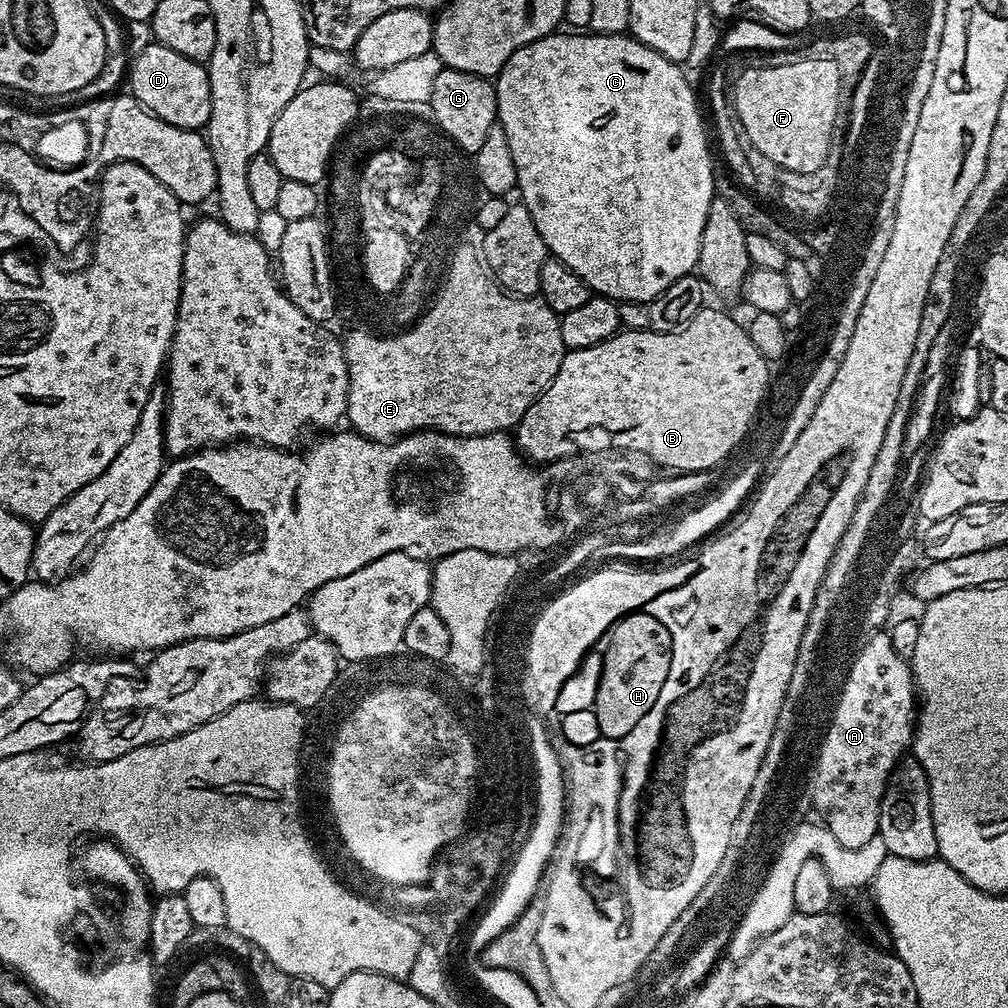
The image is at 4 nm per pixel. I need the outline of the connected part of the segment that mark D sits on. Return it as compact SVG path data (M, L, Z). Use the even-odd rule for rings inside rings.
M150 43L142 54L131 61L131 99L170 126L200 130L210 118L210 78L201 61L191 60L158 43Z

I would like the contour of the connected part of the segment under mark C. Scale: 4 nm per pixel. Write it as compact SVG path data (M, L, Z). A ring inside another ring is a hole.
M560 30L553 35L543 36L526 46L522 46L518 50L514 50L514 54L510 54L510 58L505 62L504 69L501 70L499 76L495 77L496 119L506 134L506 142L510 142L510 155L514 158L514 170L516 171L516 188L521 196L519 196L519 199L522 201L526 210L529 211L530 218L533 219L535 226L537 226L538 233L541 234L542 241L545 242L549 253L555 259L562 261L566 266L570 266L570 270L574 270L574 274L578 274L578 278L582 278L582 282L586 282L597 296L607 296L608 299L617 302L626 300L651 302L655 296L662 294L662 290L666 290L666 286L670 286L670 282L678 282L678 278L697 271L700 263L702 230L706 226L706 214L710 210L714 199L715 184L714 177L712 176L714 161L712 161L712 152L708 149L708 136L704 133L704 120L700 117L700 108L696 105L696 96L692 93L692 88L688 85L688 80L684 77L683 71L685 72L685 69L677 61L666 59L662 54L658 54L658 50L646 46L631 34L621 34L618 36L606 34L605 36L601 36L599 34L573 34L568 30Z

